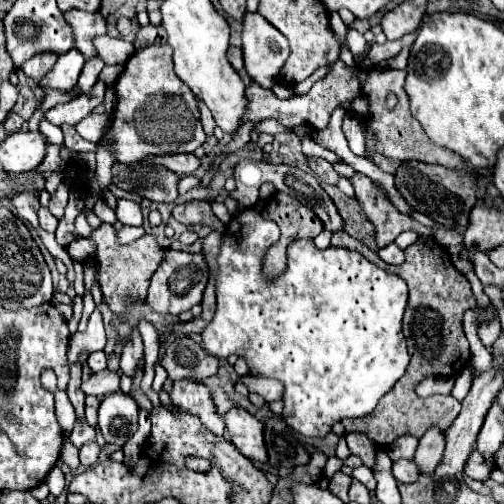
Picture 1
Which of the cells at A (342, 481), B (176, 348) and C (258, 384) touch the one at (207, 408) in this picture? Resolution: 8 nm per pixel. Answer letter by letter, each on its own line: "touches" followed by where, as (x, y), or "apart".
A: apart
B: touches (188, 379)
C: apart

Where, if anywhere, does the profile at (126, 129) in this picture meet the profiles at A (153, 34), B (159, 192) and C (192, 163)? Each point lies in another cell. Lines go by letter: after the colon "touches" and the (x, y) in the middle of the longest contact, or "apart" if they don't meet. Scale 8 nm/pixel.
A: touches (150, 43)
B: touches (131, 162)
C: touches (172, 154)

